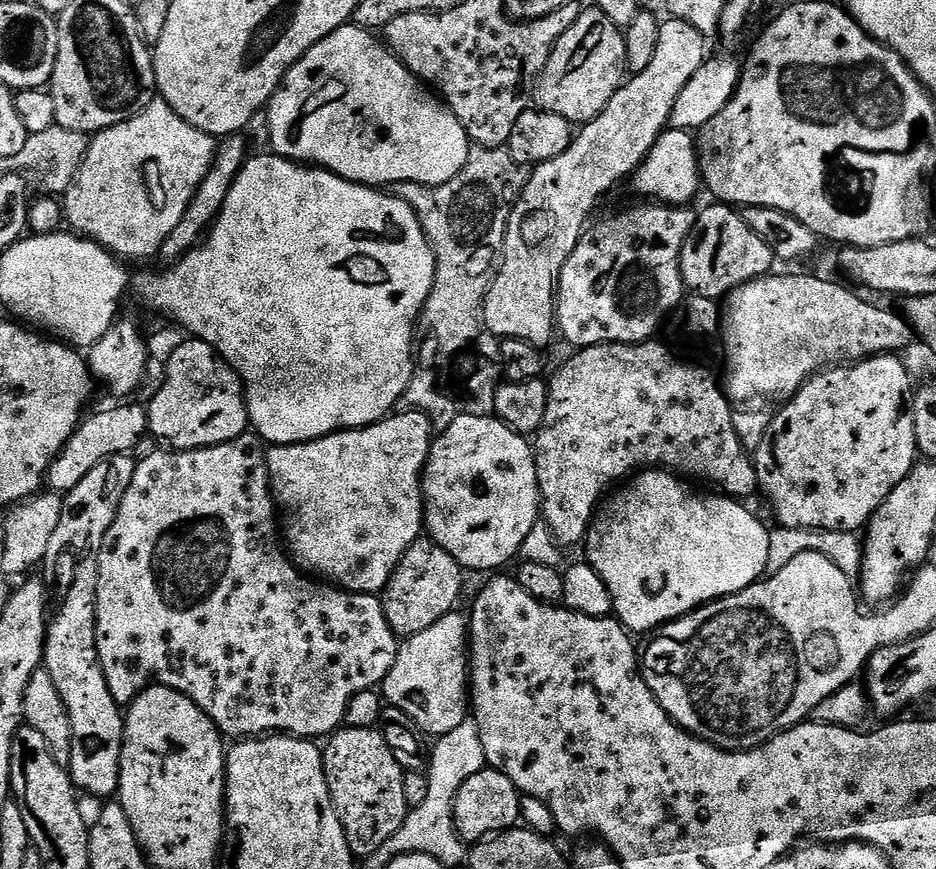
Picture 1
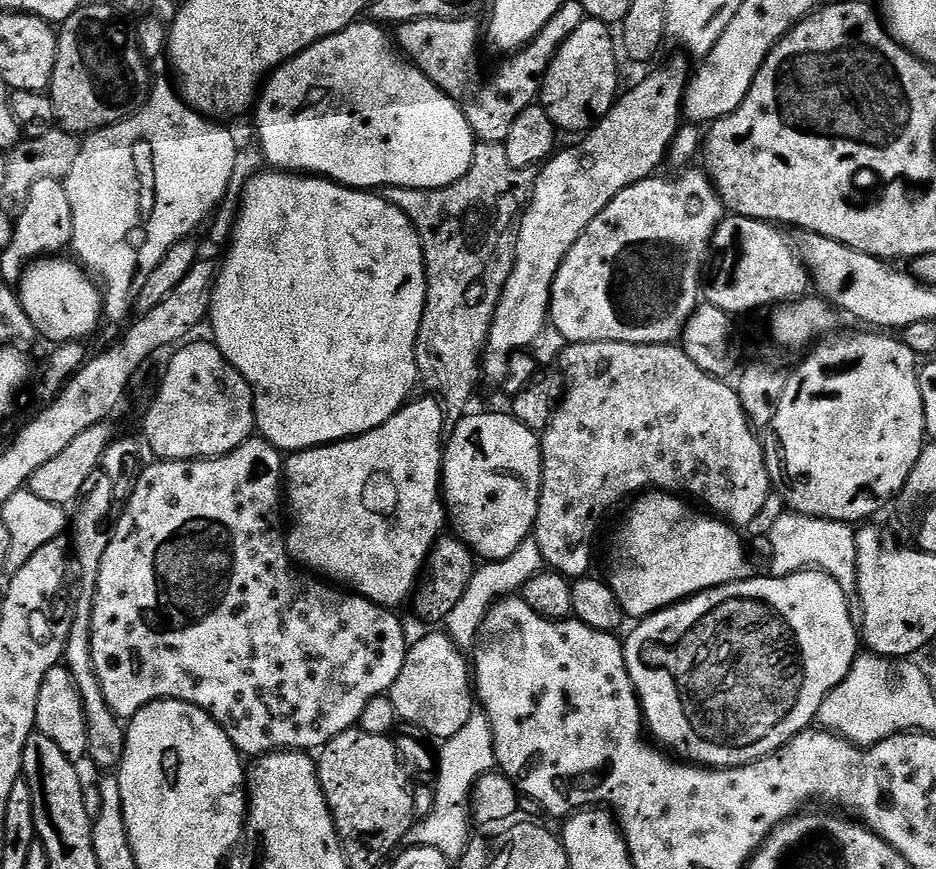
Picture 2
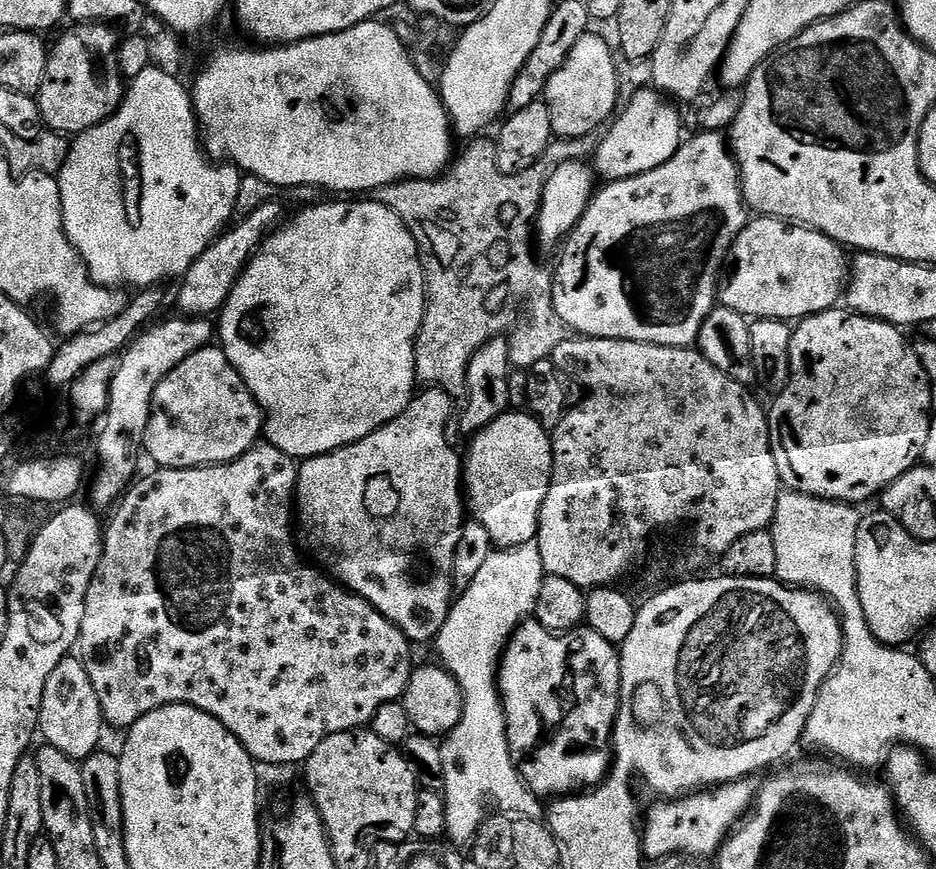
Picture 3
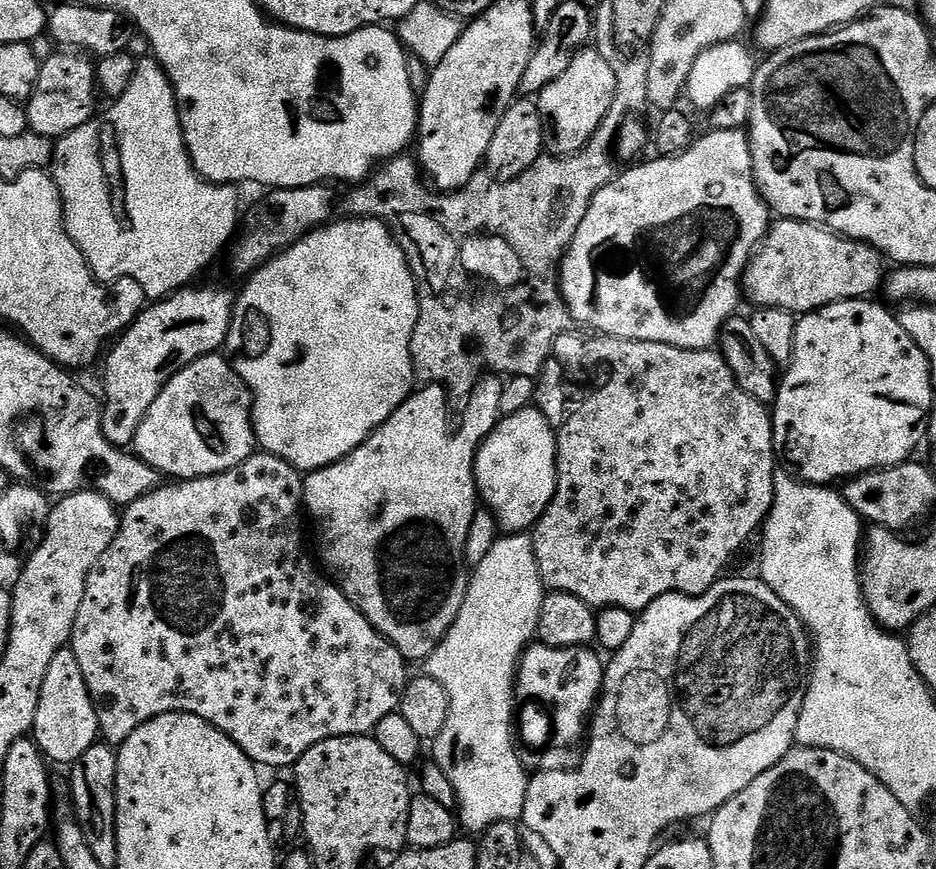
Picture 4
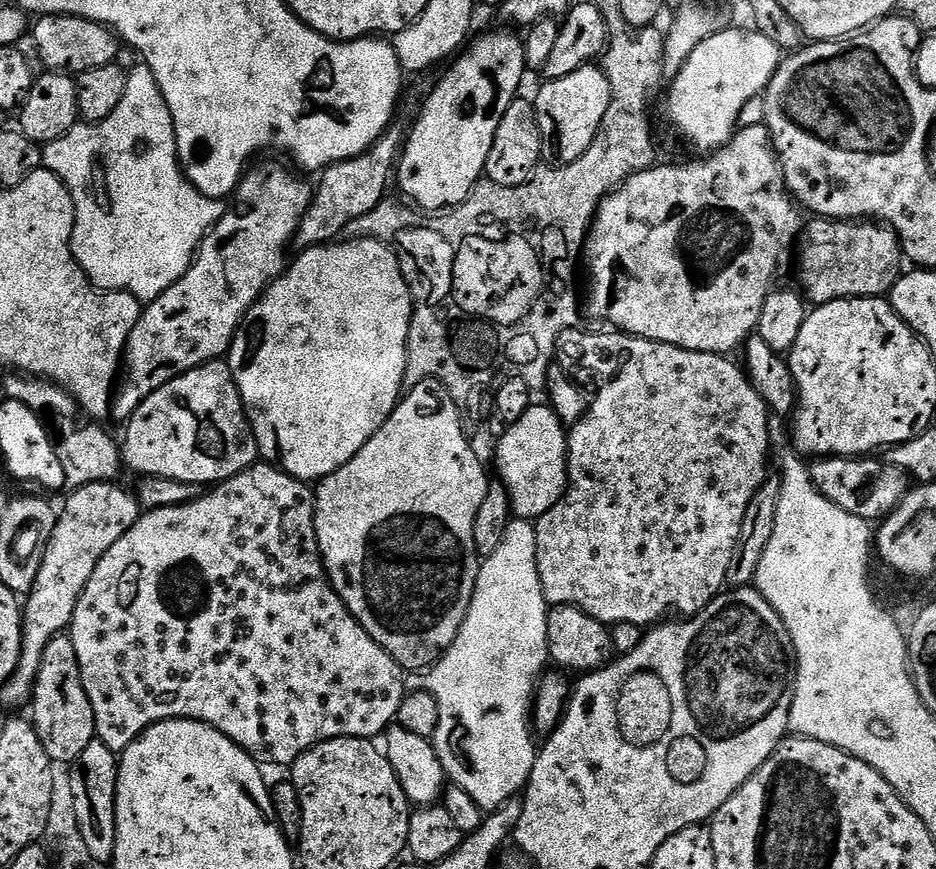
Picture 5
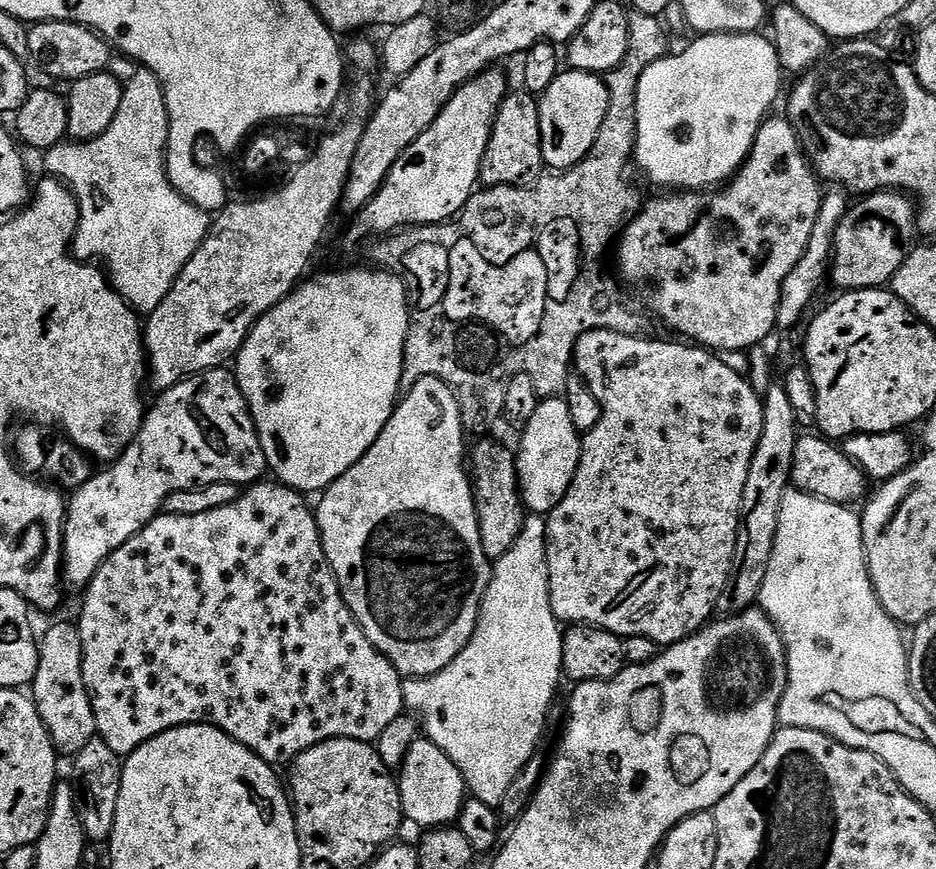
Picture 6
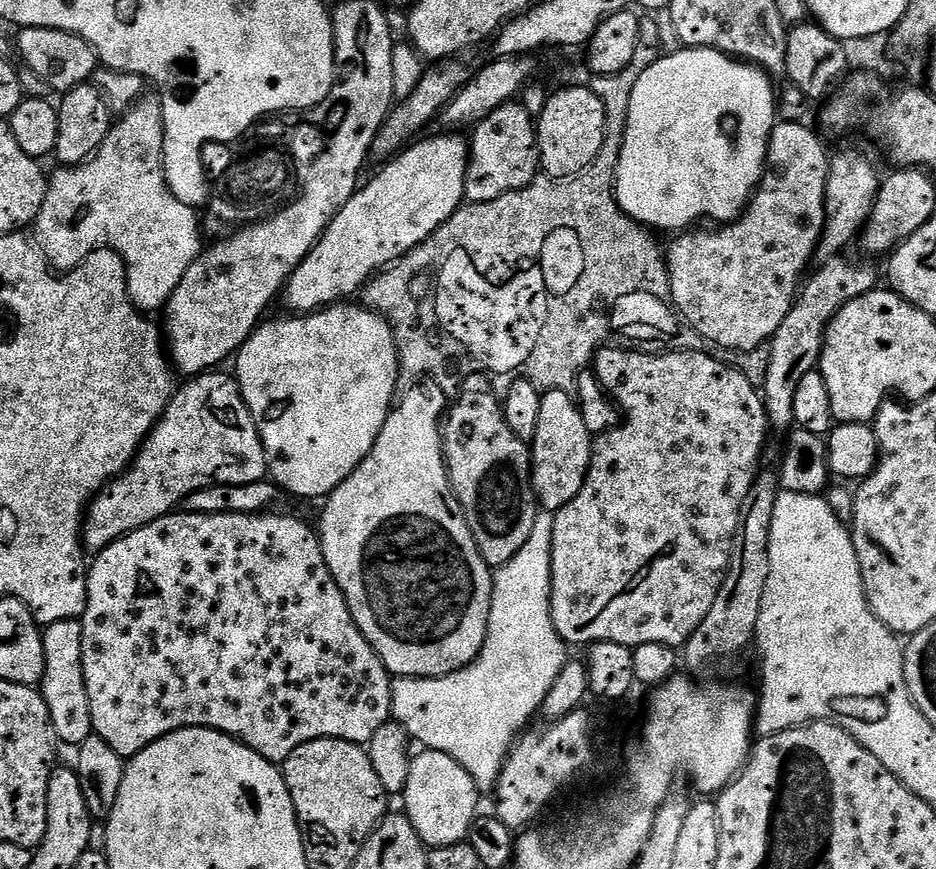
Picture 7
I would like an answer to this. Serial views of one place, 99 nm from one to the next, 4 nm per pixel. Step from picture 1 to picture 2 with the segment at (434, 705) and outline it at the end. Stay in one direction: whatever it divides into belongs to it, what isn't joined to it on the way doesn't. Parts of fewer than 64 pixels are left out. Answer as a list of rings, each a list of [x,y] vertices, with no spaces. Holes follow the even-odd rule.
[[[447,631],[429,632],[432,632],[429,636],[409,647],[406,662],[402,662],[402,674],[398,674],[390,695],[397,717],[408,723],[405,725],[429,737],[437,736],[437,741],[443,742],[470,722],[474,714],[474,684],[470,679],[469,657],[468,660],[464,657],[467,655],[451,640]]]

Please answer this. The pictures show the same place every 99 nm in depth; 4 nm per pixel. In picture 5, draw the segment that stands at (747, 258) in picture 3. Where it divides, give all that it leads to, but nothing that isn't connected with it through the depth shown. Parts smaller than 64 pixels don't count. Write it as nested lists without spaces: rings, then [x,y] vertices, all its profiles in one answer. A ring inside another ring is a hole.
[[[812,218],[803,229],[799,248],[799,287],[816,306],[835,300],[887,297],[902,275],[900,240],[891,228],[880,222]]]

